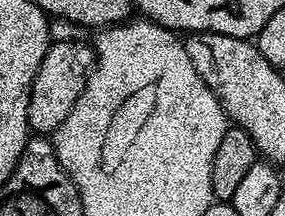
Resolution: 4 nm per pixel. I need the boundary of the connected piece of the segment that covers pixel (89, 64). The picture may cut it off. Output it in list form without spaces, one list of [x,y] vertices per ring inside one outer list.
[[[58,40],[51,44],[36,71],[36,79],[30,84],[28,123],[35,134],[53,134],[60,127],[60,123],[68,119],[68,111],[76,107],[76,99],[80,99],[80,91],[84,91],[95,60],[93,44]]]

